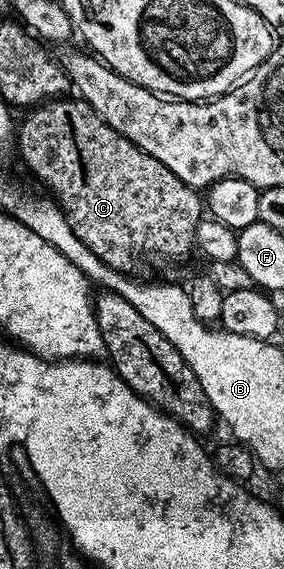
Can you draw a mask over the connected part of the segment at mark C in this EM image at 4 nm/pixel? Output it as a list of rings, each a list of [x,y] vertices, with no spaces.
[[[79,99],[68,100],[41,101],[39,105],[29,108],[25,112],[28,114],[25,115],[24,122],[21,125],[19,122],[18,137],[20,133],[20,157],[24,160],[25,167],[53,193],[49,194],[55,198],[66,215],[74,235],[78,235],[78,239],[82,239],[82,243],[86,243],[86,247],[90,247],[90,251],[94,251],[94,255],[98,255],[98,259],[102,259],[102,263],[121,271],[131,270],[130,267],[135,263],[139,253],[153,253],[156,257],[184,257],[188,252],[193,252],[196,243],[196,228],[202,220],[201,194],[197,190],[191,189],[186,183],[182,183],[182,179],[178,179],[178,175],[174,175],[174,171],[170,171],[170,167],[158,163],[158,159],[146,155],[146,151],[142,151],[137,145],[130,143],[130,139],[126,139],[126,135],[118,135],[118,131],[114,131],[114,127],[110,127],[110,123],[106,123],[106,119],[102,119],[98,115],[98,111],[94,111],[94,107],[90,107]]]

